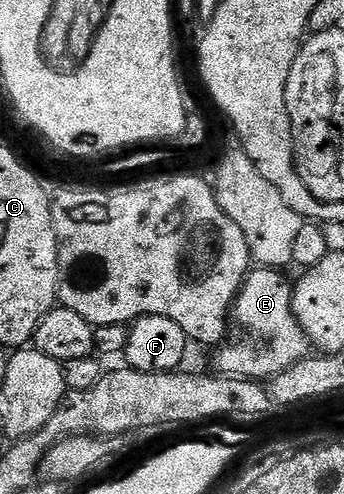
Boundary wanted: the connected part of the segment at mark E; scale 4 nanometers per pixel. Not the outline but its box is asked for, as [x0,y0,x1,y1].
[218,267,309,383]

